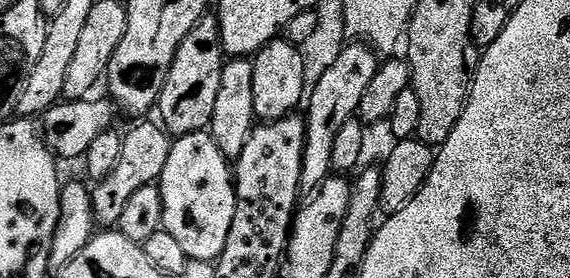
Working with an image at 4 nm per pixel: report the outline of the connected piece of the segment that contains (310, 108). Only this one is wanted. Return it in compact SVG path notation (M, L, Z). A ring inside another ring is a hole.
M351 42L341 50L337 62L324 75L316 88L309 93L306 101L305 119L307 121L307 137L305 138L305 154L301 166L303 179L302 191L314 193L332 175L331 163L333 144L341 126L358 113L361 98L369 84L380 70L381 60L374 48L362 43Z

